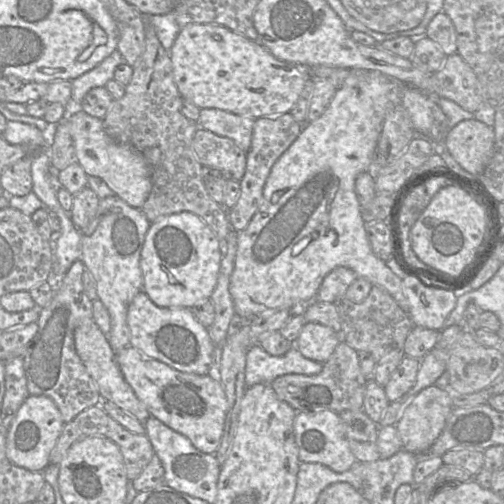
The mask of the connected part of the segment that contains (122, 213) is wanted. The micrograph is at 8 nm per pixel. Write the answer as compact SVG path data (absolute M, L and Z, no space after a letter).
M113 195L100 199L92 221L86 228L79 230L80 260L91 273L97 287L98 299L109 312L111 329L106 335L115 352L130 346L131 333L127 323L127 312L133 298L143 290L140 257L150 225L151 222L141 209L134 208Z

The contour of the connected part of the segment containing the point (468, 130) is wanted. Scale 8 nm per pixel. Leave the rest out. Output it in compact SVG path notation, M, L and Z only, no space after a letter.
M474 118L449 130L445 148L464 170L479 176L492 157L494 142L494 129Z

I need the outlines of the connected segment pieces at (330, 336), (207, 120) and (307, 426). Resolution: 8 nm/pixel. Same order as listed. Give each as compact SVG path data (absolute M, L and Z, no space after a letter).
M306 322L294 345L308 359L324 364L341 341L332 328L317 322Z
M205 108L200 110L197 122L199 128L209 130L218 136L232 139L246 153L251 147L255 119L237 115L225 110Z
M334 411L297 412L293 430L300 462L320 463L335 472L345 472L357 461L350 450L345 425L339 414Z

